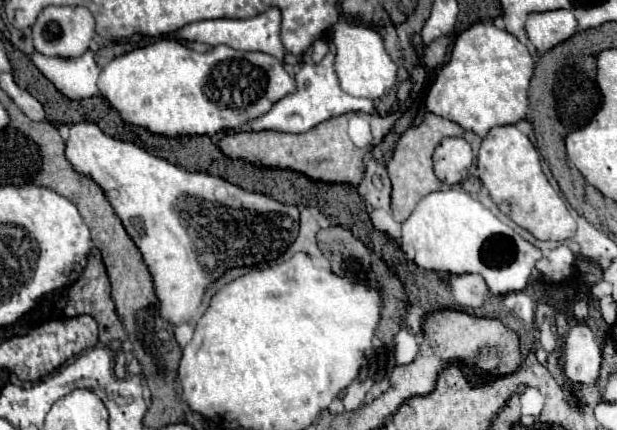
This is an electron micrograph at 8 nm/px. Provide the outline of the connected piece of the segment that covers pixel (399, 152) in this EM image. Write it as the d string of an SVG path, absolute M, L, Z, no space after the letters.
M426 113L424 121L418 125L418 127L410 127L408 131L404 131L394 147L394 153L392 153L392 159L388 161L388 175L390 175L390 181L392 181L392 195L390 195L390 205L392 205L392 213L394 213L394 219L396 221L406 221L408 215L414 211L416 203L432 193L432 191L440 191L440 189L446 189L444 183L440 183L432 171L432 153L436 149L436 145L448 137L448 135L458 135L458 137L464 137L472 147L480 147L480 137L472 131L466 131L462 129L458 123L454 121L448 121L444 117L438 117L434 113Z

